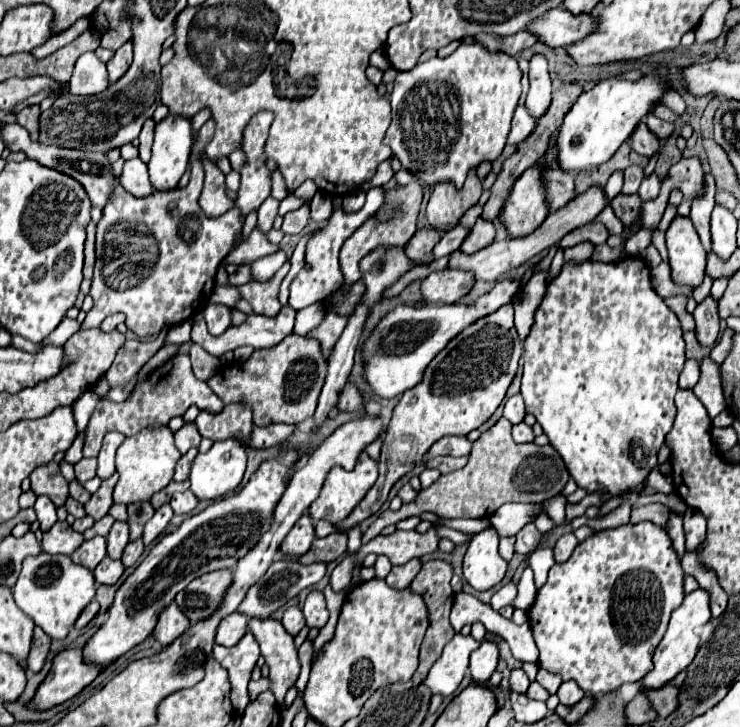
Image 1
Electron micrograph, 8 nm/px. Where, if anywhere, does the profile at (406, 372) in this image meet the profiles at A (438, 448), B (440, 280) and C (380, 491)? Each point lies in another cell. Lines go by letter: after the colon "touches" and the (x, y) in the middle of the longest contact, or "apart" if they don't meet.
A: apart
B: touches (442, 303)
C: touches (451, 340)

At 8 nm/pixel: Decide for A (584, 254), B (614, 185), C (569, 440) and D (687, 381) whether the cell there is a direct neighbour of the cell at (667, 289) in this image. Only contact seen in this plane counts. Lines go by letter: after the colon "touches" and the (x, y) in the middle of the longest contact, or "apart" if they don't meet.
A: apart
B: apart
C: touches (653, 287)
D: apart

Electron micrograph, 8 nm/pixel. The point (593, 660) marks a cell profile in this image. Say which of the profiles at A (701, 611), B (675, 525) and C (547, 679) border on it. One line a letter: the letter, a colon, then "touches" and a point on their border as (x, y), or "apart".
A: touches (661, 639)
B: touches (672, 546)
C: touches (552, 672)

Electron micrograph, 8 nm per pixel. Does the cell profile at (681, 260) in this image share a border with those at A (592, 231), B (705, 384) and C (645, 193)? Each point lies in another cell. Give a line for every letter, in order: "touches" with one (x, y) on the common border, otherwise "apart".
A: apart
B: apart
C: apart

